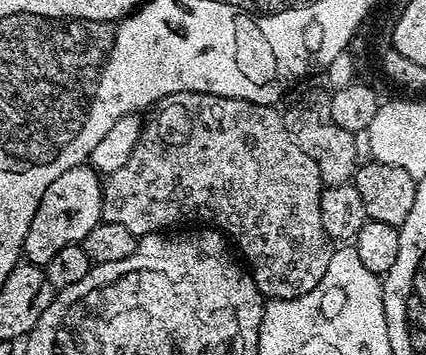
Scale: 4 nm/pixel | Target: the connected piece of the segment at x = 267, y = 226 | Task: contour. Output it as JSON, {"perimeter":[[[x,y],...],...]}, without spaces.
{"perimeter":[[[177,92],[165,96],[161,101],[155,103],[153,109],[150,111],[151,115],[146,115],[143,131],[137,140],[137,144],[133,148],[133,152],[129,152],[129,160],[125,160],[125,164],[121,164],[121,168],[117,168],[117,172],[106,175],[103,182],[103,217],[102,221],[112,222],[113,224],[121,224],[125,228],[129,228],[129,232],[133,232],[137,236],[145,234],[157,234],[160,232],[170,231],[172,228],[179,228],[182,222],[199,222],[195,224],[202,224],[207,228],[214,228],[222,232],[232,243],[235,242],[239,245],[238,253],[243,253],[242,261],[246,263],[250,270],[251,279],[257,284],[259,291],[263,293],[264,299],[270,300],[272,298],[296,298],[297,296],[305,296],[305,292],[313,292],[313,288],[317,288],[317,284],[321,284],[321,276],[325,276],[325,268],[329,268],[329,260],[333,253],[333,243],[331,237],[325,232],[325,228],[321,228],[321,192],[323,191],[324,184],[321,176],[317,172],[317,164],[313,164],[313,160],[309,160],[309,156],[305,156],[305,152],[301,152],[301,148],[293,140],[293,136],[285,128],[283,123],[283,115],[274,105],[262,106],[260,102],[250,102],[245,98],[230,98],[229,96],[217,96],[216,94],[202,94],[201,92]]]}

